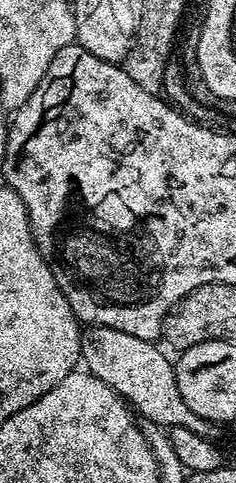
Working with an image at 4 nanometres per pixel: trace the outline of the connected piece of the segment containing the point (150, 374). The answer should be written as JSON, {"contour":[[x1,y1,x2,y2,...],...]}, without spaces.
{"contour":[[104,326,90,327,82,339,82,365,93,376,97,376,97,380,109,383,132,411,137,412,139,418,148,418,164,428,184,426,206,438,212,437,212,423,197,416,190,410,189,404,181,400,172,359,167,359,155,342,146,342,137,336,129,336,129,332,124,330]]}

